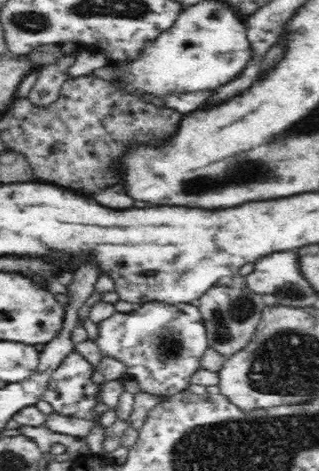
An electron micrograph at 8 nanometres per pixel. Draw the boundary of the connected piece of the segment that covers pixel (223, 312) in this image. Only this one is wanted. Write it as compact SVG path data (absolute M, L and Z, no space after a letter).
M212 287L202 299L196 302L201 313L207 333L207 345L220 355L229 357L242 351L254 335L254 329L258 325L262 310L266 308L261 295L254 295L248 289L232 289L228 287Z

